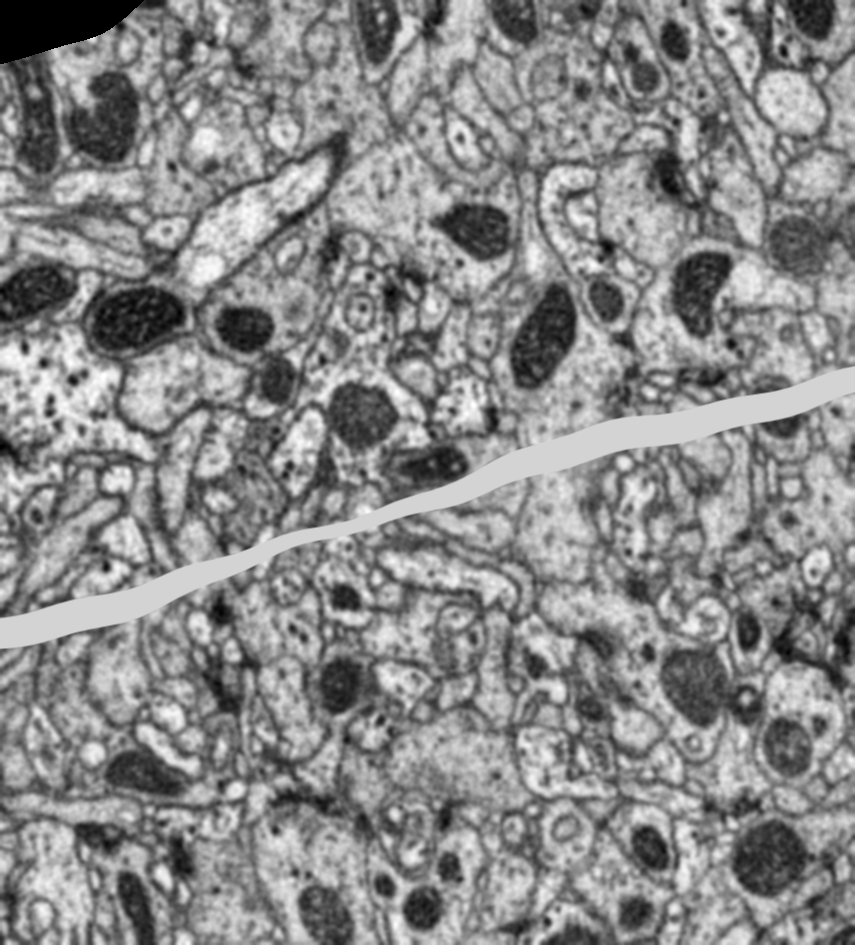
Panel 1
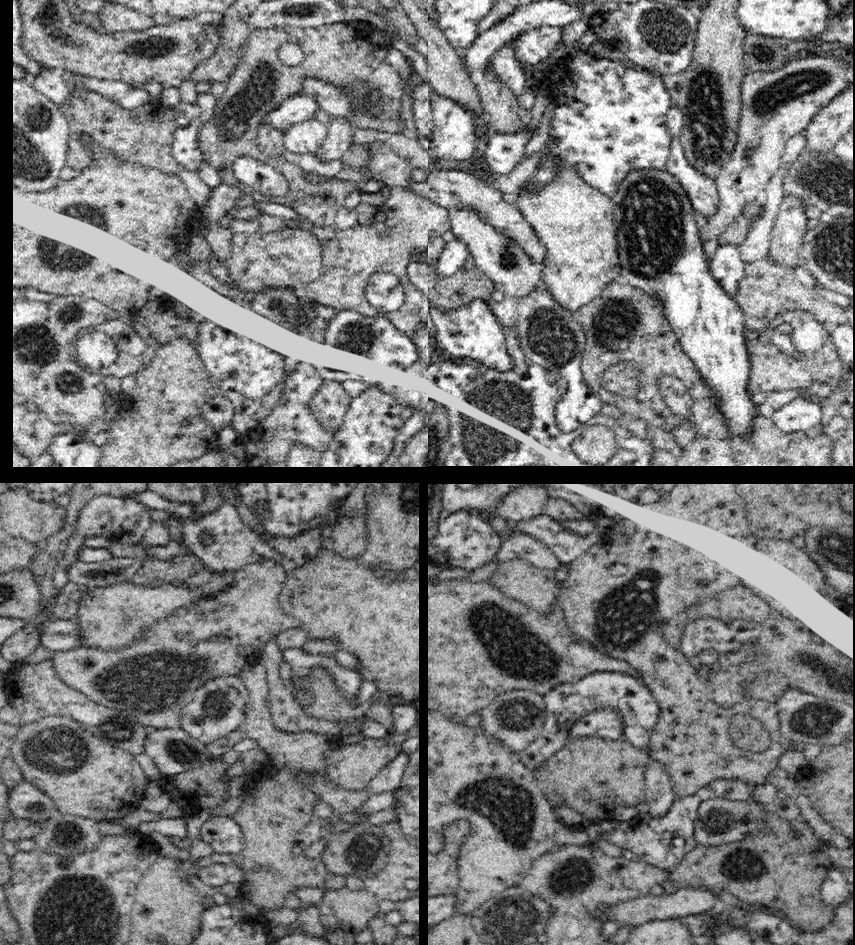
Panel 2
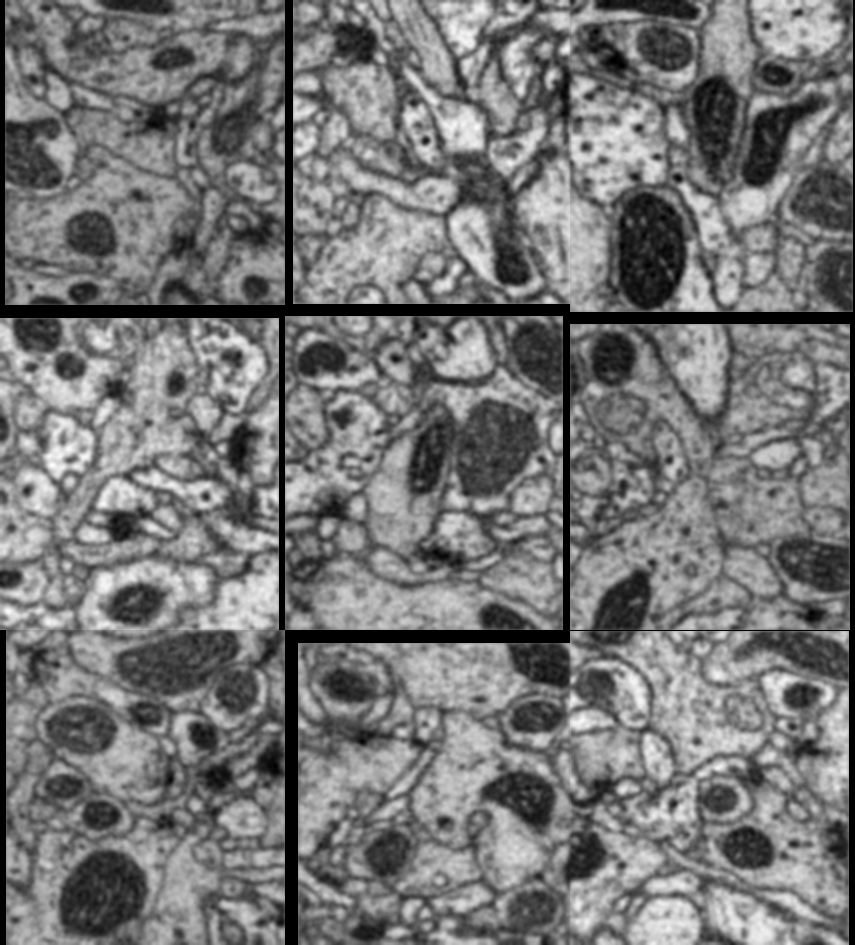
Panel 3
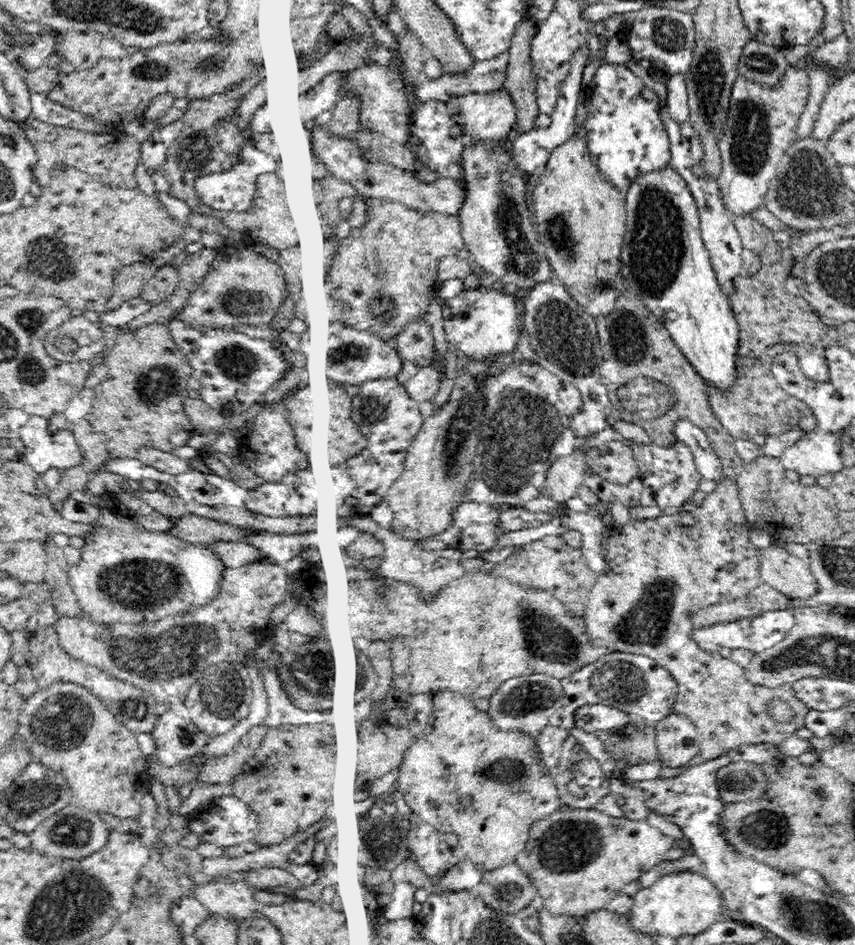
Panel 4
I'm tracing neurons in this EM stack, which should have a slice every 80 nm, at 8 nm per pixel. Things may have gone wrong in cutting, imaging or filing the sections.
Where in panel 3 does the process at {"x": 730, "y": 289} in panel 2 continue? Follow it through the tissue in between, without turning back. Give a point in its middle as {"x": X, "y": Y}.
{"x": 713, "y": 234}

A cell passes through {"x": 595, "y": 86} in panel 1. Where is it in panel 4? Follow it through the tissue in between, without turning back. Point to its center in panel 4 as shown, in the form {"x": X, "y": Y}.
{"x": 659, "y": 572}

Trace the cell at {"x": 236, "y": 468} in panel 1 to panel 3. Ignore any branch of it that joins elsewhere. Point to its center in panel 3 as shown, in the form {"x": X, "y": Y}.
{"x": 464, "y": 298}

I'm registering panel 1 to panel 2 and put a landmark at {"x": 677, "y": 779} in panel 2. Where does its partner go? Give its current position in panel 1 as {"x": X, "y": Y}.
{"x": 615, "y": 130}

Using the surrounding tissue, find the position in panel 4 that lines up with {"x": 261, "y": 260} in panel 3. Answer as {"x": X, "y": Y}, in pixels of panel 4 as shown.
{"x": 246, "y": 273}

